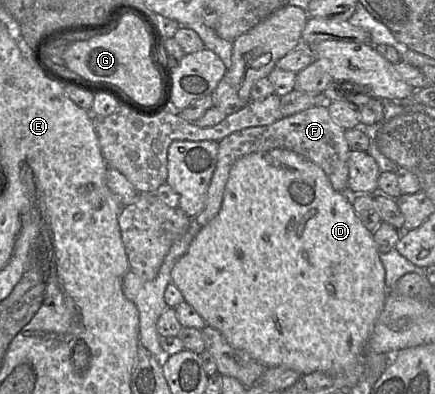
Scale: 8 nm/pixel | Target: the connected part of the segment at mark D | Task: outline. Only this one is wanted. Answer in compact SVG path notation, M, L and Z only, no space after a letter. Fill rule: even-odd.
M281 148L251 153L233 164L218 214L201 227L186 253L173 266L170 275L171 283L180 290L184 301L196 310L207 325L218 330L229 345L247 352L266 368L285 366L301 376L317 371L339 374L358 365L389 293L385 285L385 269L372 232L362 224L354 211L351 195L336 191L318 165L293 151Z

